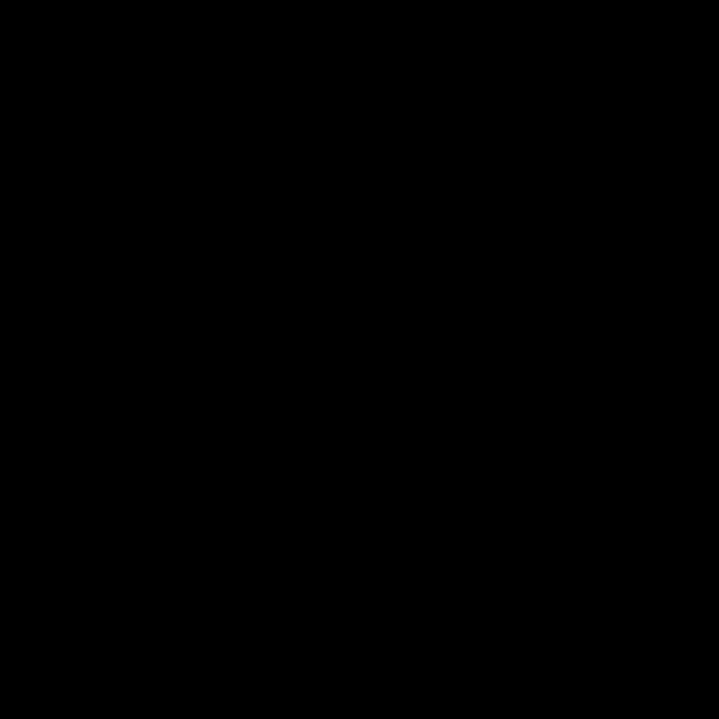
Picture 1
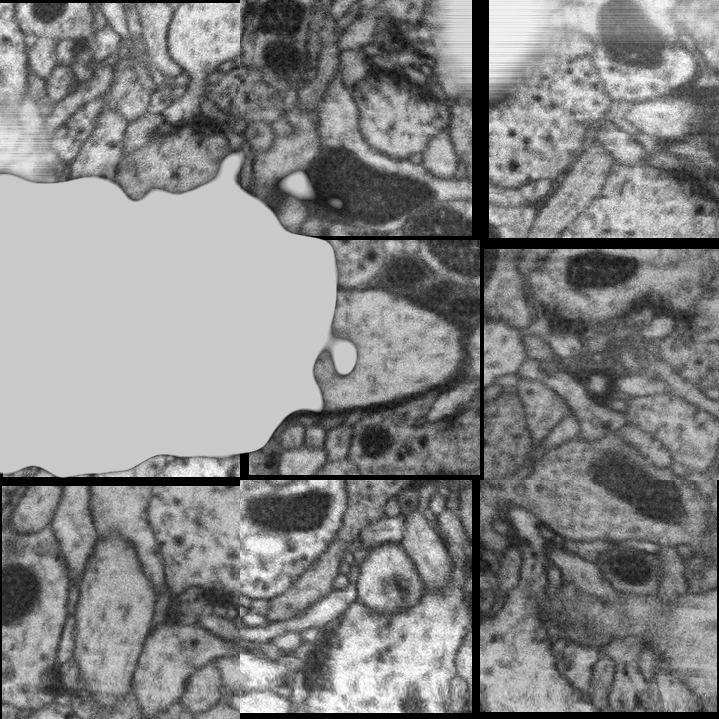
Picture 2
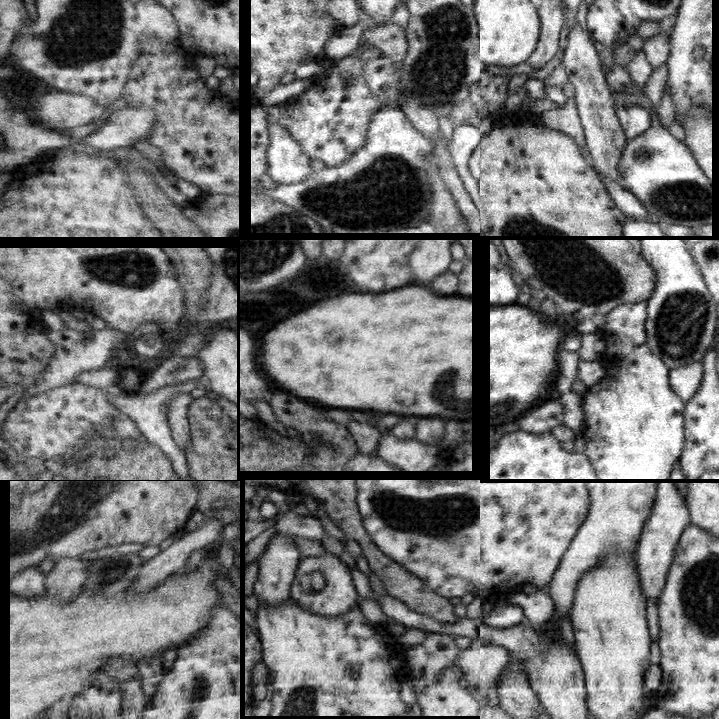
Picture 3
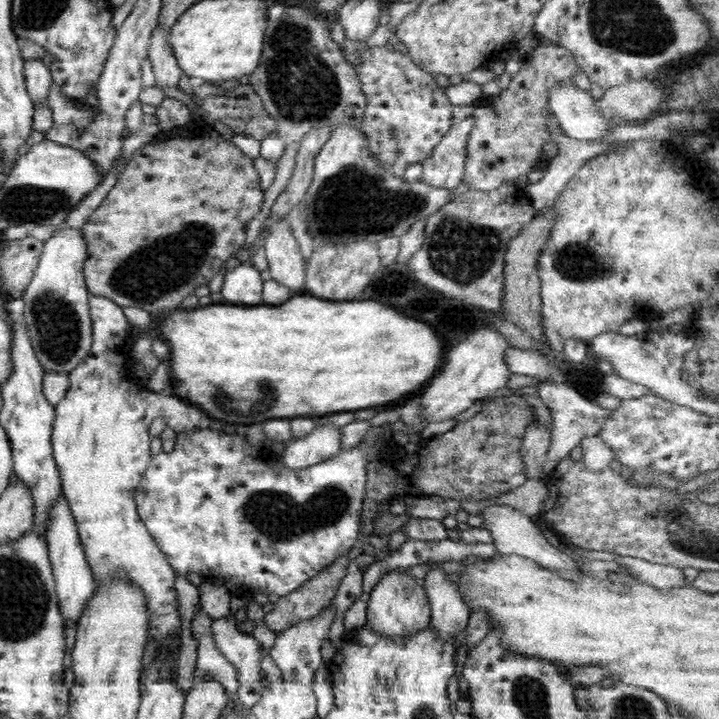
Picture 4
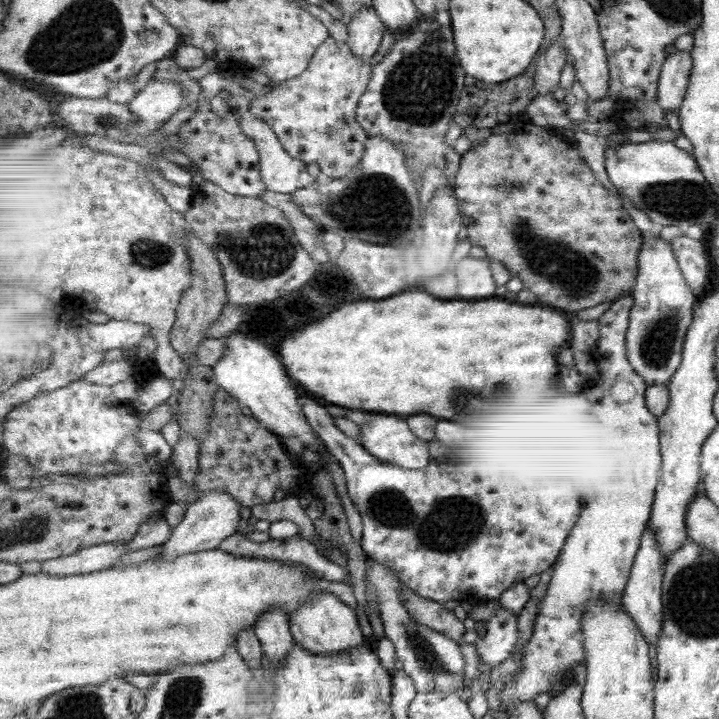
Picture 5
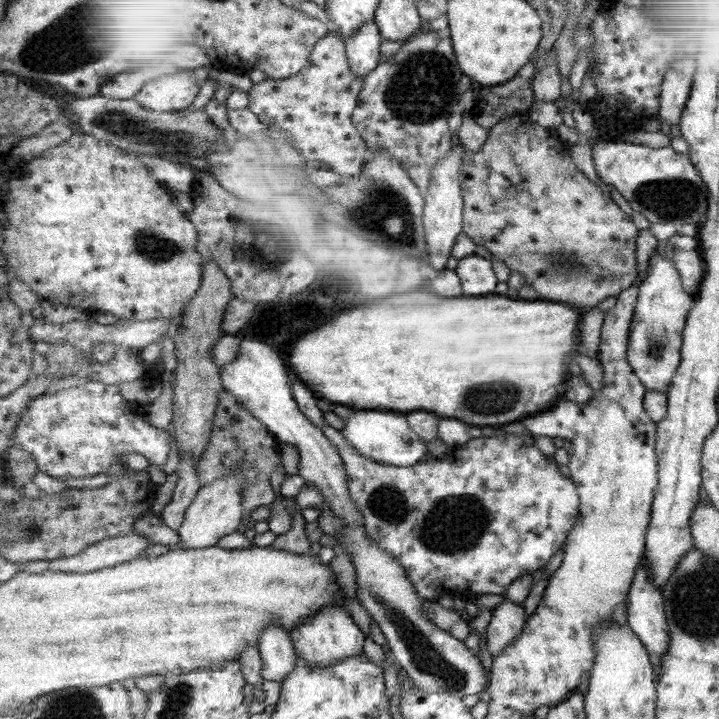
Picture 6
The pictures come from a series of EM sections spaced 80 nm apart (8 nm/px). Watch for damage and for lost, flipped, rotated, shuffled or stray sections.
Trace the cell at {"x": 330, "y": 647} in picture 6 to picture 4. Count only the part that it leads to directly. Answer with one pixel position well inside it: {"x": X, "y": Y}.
{"x": 396, "y": 605}

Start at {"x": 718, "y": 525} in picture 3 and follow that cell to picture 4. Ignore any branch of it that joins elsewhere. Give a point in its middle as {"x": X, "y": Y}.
{"x": 11, "y": 515}

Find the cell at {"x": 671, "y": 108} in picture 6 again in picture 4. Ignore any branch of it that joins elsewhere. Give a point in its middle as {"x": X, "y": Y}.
{"x": 36, "y": 79}

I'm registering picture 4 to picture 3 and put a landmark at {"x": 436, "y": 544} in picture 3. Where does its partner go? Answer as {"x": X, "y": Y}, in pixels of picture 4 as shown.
{"x": 289, "y": 542}

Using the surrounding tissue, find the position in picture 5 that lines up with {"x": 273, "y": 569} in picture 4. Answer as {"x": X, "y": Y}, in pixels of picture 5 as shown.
{"x": 452, "y": 578}

